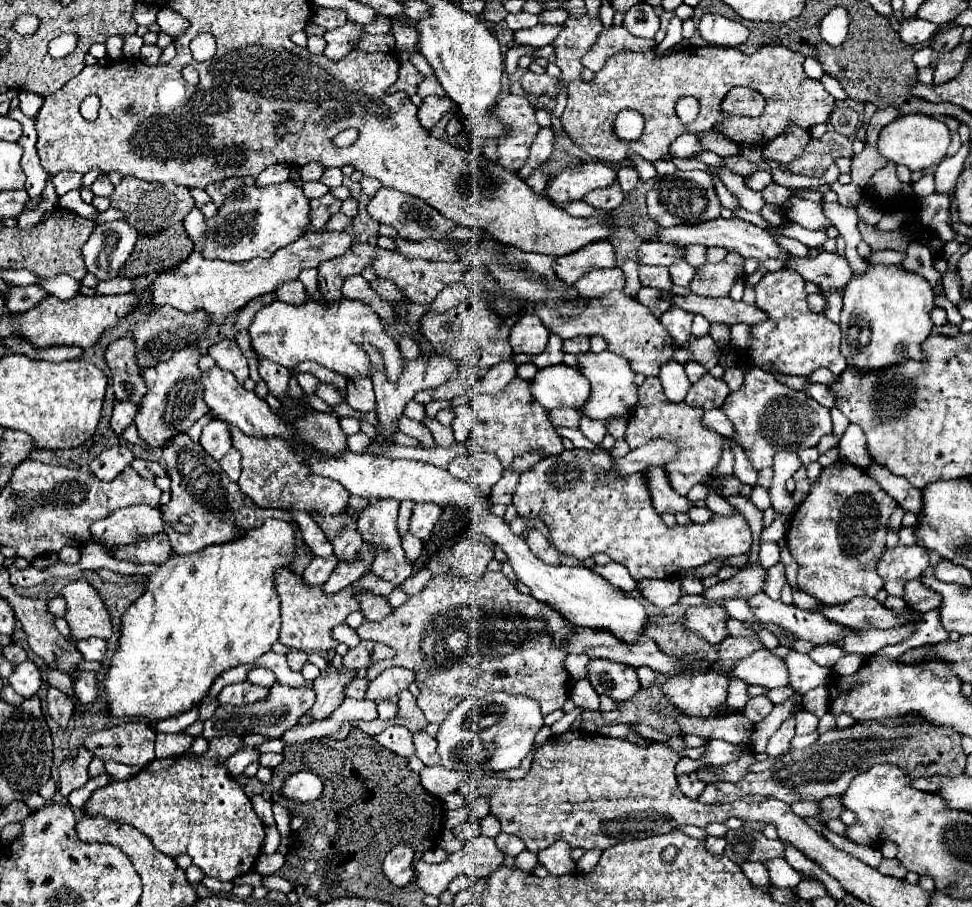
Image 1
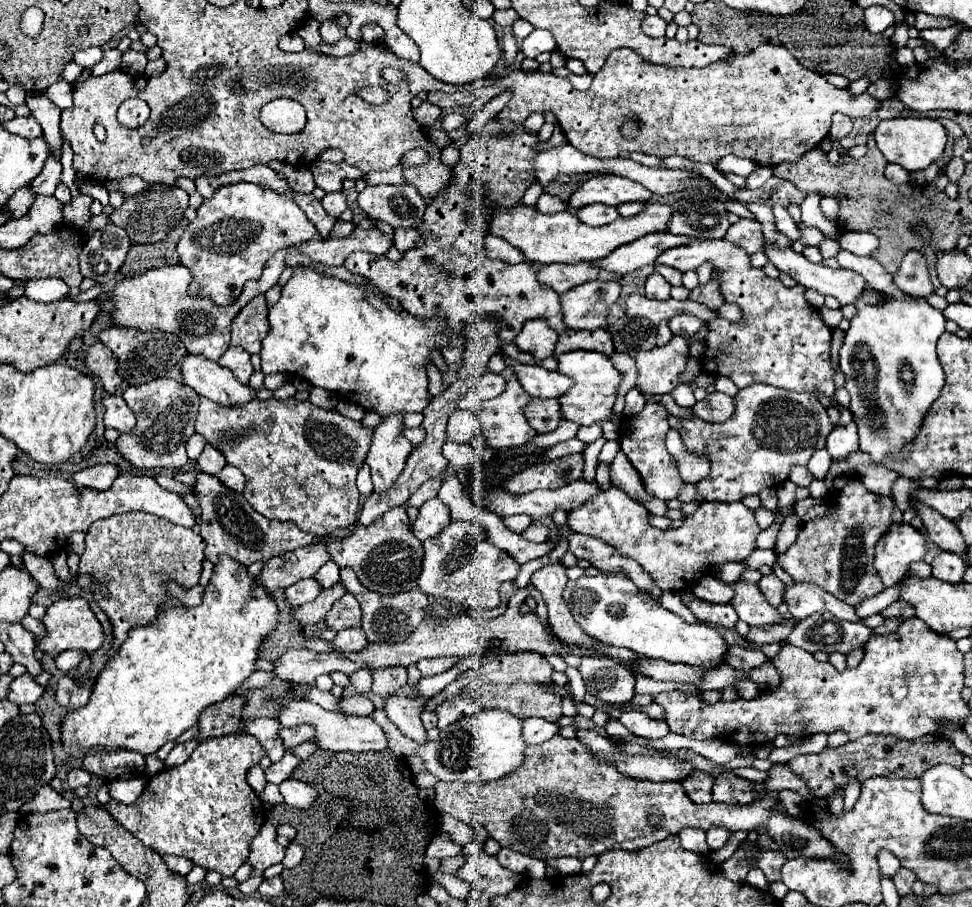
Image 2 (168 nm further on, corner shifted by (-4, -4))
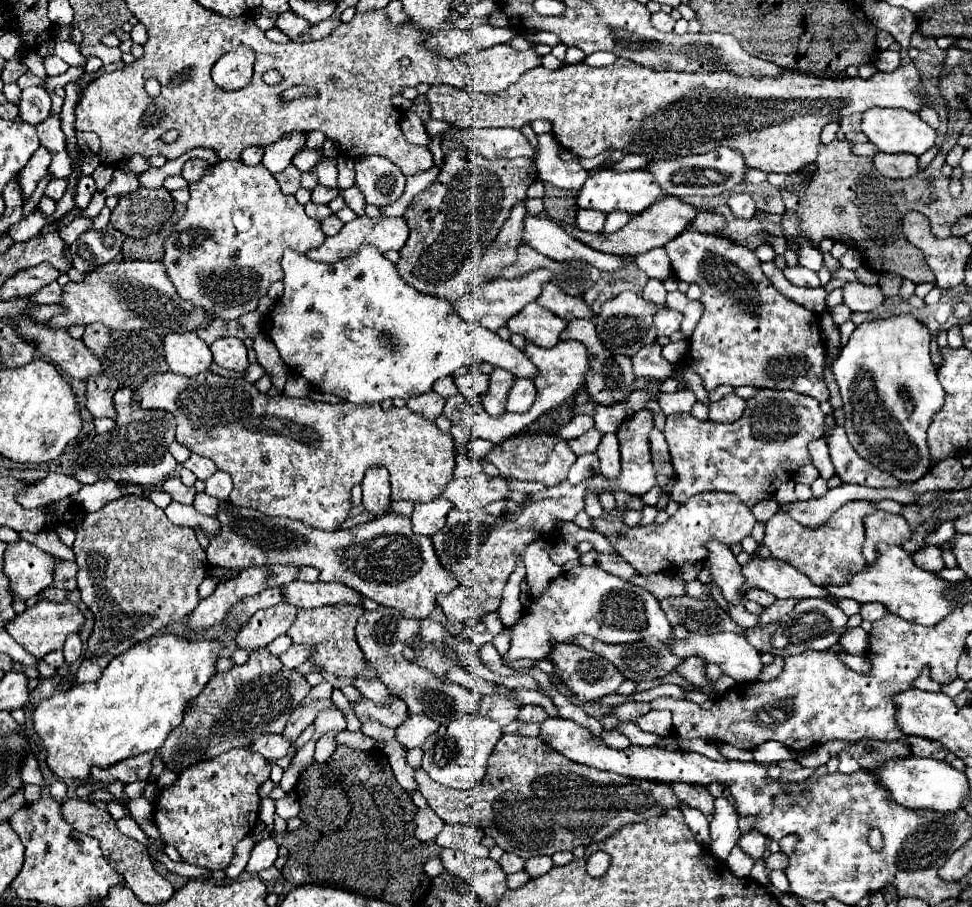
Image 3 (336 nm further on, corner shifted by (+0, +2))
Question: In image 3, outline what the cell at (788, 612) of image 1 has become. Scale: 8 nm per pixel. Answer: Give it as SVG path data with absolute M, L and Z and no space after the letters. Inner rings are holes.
M707 542L705 546L709 550L709 558L705 560L705 564L711 570L713 582L721 588L721 592L725 594L725 598L729 602L733 602L733 604L743 602L739 588L743 586L745 578L741 574L741 566L735 560L735 554L731 552L731 548L721 542Z

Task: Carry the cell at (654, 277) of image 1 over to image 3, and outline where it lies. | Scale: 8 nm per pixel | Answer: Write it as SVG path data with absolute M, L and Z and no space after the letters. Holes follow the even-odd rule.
M649 280L641 292L641 296L647 300L647 302L653 302L653 304L665 304L665 296L667 296L667 290L663 288L663 282L657 282L657 280Z

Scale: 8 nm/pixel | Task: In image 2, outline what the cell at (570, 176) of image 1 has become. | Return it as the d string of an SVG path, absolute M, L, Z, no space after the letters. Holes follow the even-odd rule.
M589 176L569 198L571 208L581 208L593 202L619 206L623 202L649 202L651 192L623 176Z

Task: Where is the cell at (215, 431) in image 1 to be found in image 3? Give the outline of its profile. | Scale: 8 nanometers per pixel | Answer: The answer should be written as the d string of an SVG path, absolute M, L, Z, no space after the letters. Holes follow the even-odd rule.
M191 454L189 456L189 460L183 464L187 470L191 470L195 476L197 476L197 480L209 480L215 472L217 472L217 468L213 466L213 462L209 460L209 458L205 458L205 456L197 456L197 454Z

